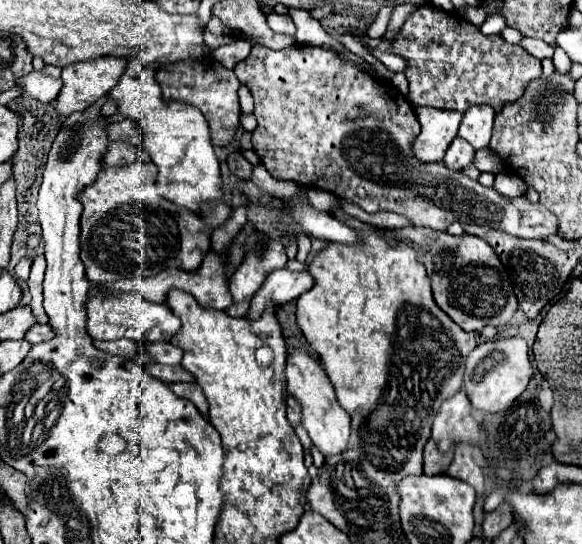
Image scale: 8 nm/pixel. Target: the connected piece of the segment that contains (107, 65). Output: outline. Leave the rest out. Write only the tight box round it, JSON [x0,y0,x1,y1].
[53,57,127,117]

